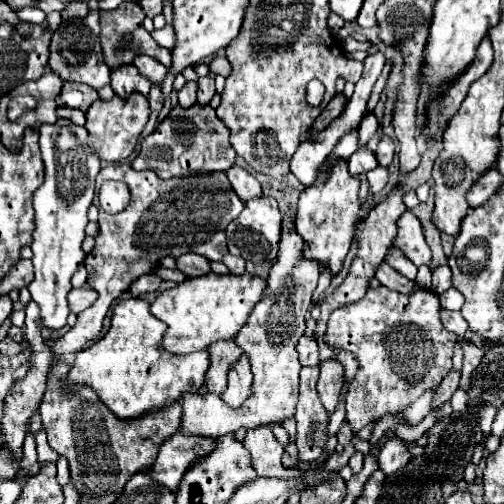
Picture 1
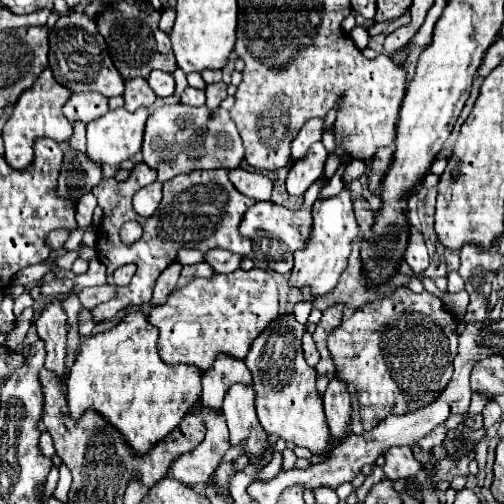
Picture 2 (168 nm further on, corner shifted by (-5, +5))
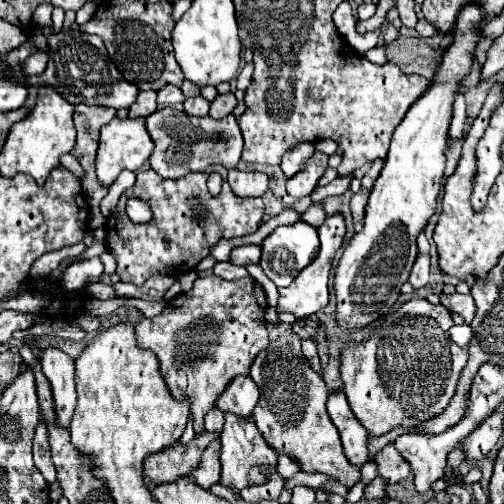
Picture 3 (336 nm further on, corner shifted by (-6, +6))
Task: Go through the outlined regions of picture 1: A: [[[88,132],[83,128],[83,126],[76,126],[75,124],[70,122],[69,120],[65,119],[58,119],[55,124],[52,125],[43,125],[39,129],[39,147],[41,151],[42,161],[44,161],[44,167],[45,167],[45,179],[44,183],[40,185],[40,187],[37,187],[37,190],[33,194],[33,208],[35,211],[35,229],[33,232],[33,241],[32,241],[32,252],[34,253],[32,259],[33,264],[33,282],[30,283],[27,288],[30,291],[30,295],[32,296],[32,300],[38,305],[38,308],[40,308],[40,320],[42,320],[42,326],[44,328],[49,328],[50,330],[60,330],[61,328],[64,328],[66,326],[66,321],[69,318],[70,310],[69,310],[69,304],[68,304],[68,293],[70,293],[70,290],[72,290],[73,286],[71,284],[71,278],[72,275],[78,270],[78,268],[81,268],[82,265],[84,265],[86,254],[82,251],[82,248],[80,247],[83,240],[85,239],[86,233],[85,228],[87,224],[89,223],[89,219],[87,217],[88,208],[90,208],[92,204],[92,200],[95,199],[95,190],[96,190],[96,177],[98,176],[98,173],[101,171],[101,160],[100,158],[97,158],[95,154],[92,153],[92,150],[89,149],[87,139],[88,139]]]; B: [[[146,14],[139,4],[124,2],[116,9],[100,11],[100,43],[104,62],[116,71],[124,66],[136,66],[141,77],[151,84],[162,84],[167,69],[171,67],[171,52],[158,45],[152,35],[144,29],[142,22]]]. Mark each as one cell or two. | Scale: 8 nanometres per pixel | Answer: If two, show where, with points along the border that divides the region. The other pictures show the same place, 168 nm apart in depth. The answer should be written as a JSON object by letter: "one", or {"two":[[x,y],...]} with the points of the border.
{"A":"one","B":{"two":[[133,64],[132,62],[138,56],[145,54],[153,57],[166,69]]}}

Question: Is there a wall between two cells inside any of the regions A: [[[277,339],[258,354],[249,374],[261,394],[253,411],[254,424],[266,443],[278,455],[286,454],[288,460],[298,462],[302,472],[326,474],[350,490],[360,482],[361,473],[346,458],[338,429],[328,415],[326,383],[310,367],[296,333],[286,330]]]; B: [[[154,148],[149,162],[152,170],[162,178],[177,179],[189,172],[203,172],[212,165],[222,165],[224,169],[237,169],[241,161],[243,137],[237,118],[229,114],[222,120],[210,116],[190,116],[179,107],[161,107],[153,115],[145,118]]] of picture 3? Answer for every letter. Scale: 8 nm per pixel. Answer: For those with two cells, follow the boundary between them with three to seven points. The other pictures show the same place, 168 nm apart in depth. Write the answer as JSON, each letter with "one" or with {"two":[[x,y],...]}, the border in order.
{"A":"one","B":"one"}

